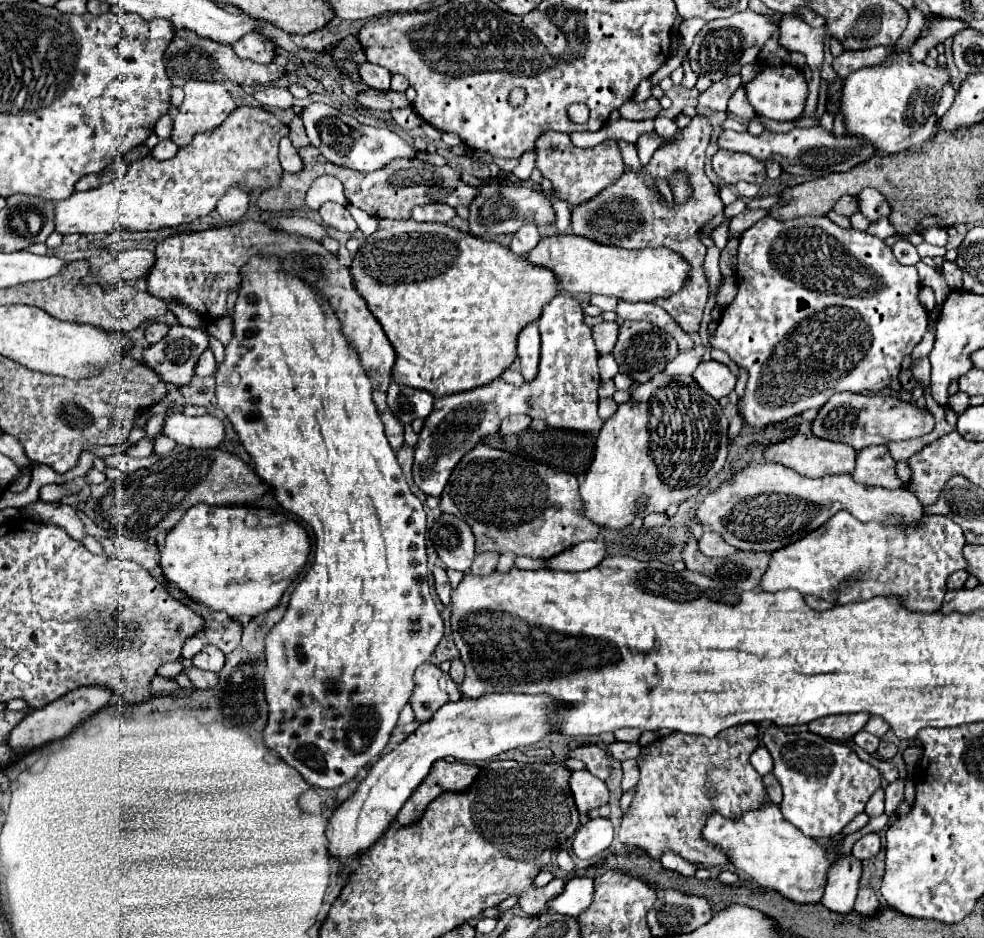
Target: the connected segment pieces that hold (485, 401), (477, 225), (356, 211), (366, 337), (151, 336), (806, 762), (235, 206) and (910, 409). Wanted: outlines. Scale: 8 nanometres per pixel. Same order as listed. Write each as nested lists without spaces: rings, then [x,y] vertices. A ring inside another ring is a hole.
[[[560,292],[544,306],[538,326],[542,334],[542,352],[538,374],[532,382],[512,386],[502,378],[496,378],[472,392],[466,390],[434,400],[434,410],[418,434],[414,452],[414,482],[426,496],[440,496],[460,458],[480,444],[484,436],[498,432],[500,422],[506,416],[526,414],[532,420],[544,420],[548,428],[598,436],[604,424],[598,416],[598,350],[592,340],[592,328],[584,324],[582,306],[570,294]]]
[[[488,184],[482,186],[474,202],[470,204],[470,232],[478,238],[488,236],[502,236],[502,234],[514,234],[520,230],[520,226],[526,226],[532,222],[534,226],[554,226],[556,212],[554,212],[554,190],[544,188],[530,188],[530,186],[514,186],[514,184]]]
[[[348,204],[346,208],[350,210],[352,218],[356,220],[358,228],[360,228],[360,232],[362,232],[364,236],[370,236],[370,234],[372,234],[372,232],[378,228],[378,220],[376,220],[376,218],[372,218],[370,214],[364,214],[364,210],[360,210],[360,208],[354,208],[352,204]]]
[[[238,222],[232,226],[222,226],[192,232],[192,234],[178,234],[170,236],[156,248],[156,264],[148,274],[148,292],[162,300],[178,300],[186,304],[188,308],[196,310],[198,314],[206,316],[206,320],[218,318],[226,312],[226,296],[228,290],[238,290],[240,284],[240,268],[248,262],[254,254],[278,254],[284,258],[284,266],[290,274],[306,280],[308,284],[320,288],[322,294],[328,296],[332,308],[336,310],[344,334],[352,342],[352,346],[360,352],[362,364],[374,384],[374,404],[378,408],[378,414],[386,428],[386,438],[394,452],[398,452],[404,446],[404,426],[400,420],[388,410],[386,404],[386,392],[390,386],[390,372],[392,364],[396,360],[394,348],[390,340],[386,338],[380,322],[372,316],[368,310],[364,298],[356,292],[352,284],[352,276],[348,268],[344,268],[336,256],[332,256],[322,244],[308,240],[308,238],[296,238],[290,234],[276,232],[268,228],[264,222]]]
[[[154,322],[154,324],[150,324],[150,326],[144,330],[144,338],[146,338],[150,344],[156,344],[156,342],[160,342],[160,340],[166,336],[166,332],[168,332],[168,326],[166,326],[166,324]]]
[[[768,726],[762,742],[774,758],[772,774],[782,784],[782,814],[810,838],[832,838],[840,834],[854,816],[864,812],[868,798],[880,788],[878,768],[860,760],[846,744],[826,740],[810,730],[788,732],[778,726]]]
[[[230,186],[224,198],[220,198],[220,204],[216,204],[216,210],[224,220],[238,222],[246,214],[248,204],[250,204],[250,190],[244,190],[244,186]]]
[[[834,394],[818,412],[812,424],[812,432],[818,438],[832,442],[846,442],[854,450],[862,450],[872,444],[888,444],[896,440],[910,440],[930,434],[934,428],[934,416],[926,408],[918,408],[914,402],[900,400],[898,396],[882,394]]]

